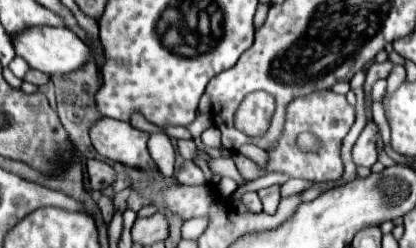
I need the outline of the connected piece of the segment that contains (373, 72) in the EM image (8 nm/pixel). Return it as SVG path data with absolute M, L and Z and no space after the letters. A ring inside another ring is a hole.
M390 61L374 63L374 65L368 69L364 89L366 89L366 91L370 91L370 89L372 89L372 85L374 85L374 81L378 81L378 79L386 79L386 77L388 77L388 73L390 73L390 69L392 69L392 63L390 63Z

